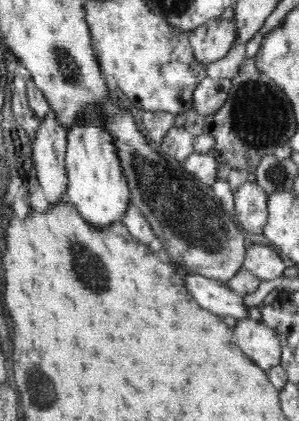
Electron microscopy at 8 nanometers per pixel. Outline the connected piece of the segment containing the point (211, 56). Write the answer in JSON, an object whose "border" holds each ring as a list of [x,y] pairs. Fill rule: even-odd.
{"border":[[[209,19],[195,31],[187,33],[195,58],[204,65],[221,60],[235,46],[235,19]]]}

